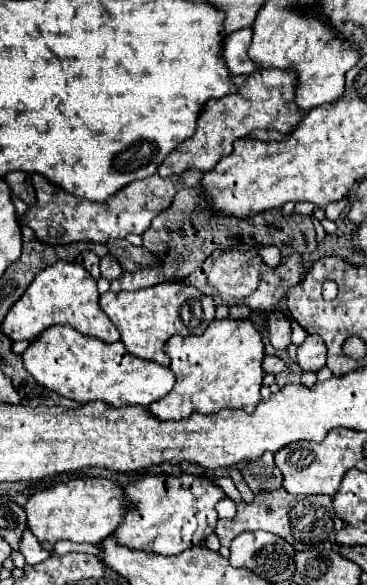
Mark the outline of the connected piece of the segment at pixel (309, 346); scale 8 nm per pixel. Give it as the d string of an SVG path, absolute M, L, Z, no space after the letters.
M313 334L313 336L307 336L305 342L299 346L297 350L297 362L303 370L309 370L309 372L319 372L325 362L327 362L327 348L325 348L325 342L319 340L321 336Z

